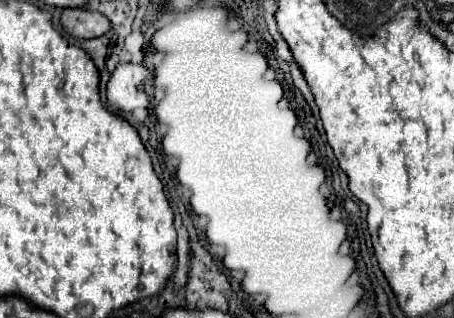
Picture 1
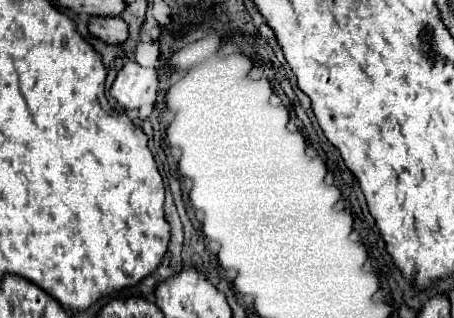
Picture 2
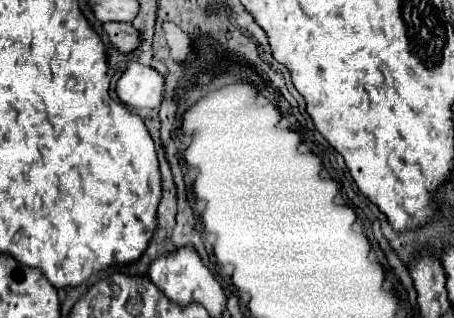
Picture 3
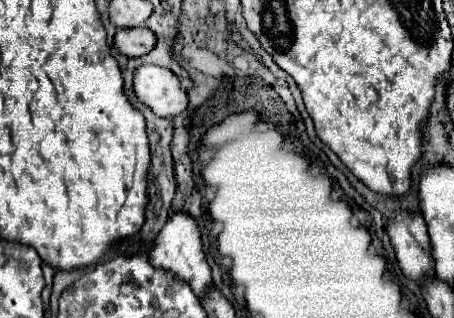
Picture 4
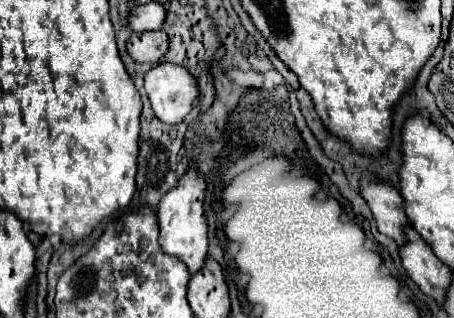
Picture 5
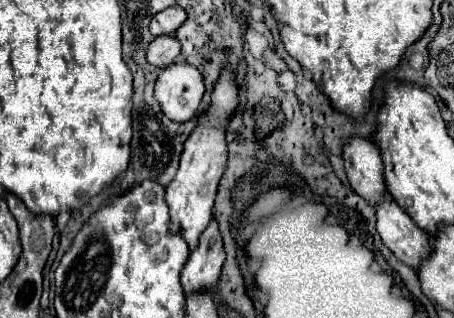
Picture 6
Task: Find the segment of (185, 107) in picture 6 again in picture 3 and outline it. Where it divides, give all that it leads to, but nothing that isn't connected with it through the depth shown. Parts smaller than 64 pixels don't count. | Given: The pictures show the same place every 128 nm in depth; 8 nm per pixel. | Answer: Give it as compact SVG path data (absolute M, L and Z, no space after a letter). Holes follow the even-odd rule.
M130 62L116 82L118 98L132 108L158 108L162 102L162 76L140 62Z

